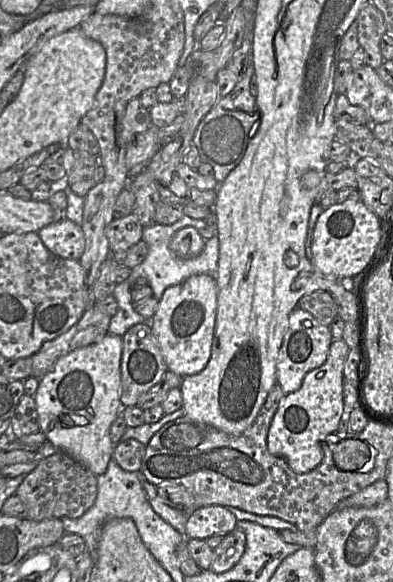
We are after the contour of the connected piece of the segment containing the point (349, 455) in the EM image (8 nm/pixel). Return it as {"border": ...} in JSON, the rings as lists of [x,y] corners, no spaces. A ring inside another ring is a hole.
{"border":[[[355,439],[340,440],[332,451],[335,466],[341,471],[358,471],[367,462],[374,464],[376,450],[366,442]]]}

